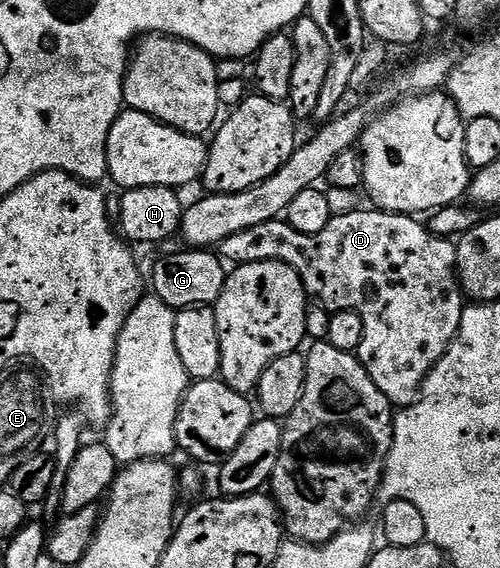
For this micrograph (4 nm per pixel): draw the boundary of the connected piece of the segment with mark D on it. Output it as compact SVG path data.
M355 208L346 214L335 214L331 217L328 228L319 234L305 234L296 232L290 223L285 220L275 220L268 224L256 224L256 228L248 228L244 232L236 232L236 236L228 236L217 246L216 250L227 263L234 266L243 266L253 262L283 262L293 268L300 276L302 287L306 289L307 295L311 299L317 300L326 310L333 312L335 310L354 310L364 320L364 340L360 340L360 348L356 351L358 359L364 364L368 376L372 376L372 384L388 396L391 407L405 408L418 399L422 392L422 385L426 383L426 377L434 370L434 365L439 362L446 354L446 349L452 344L456 332L460 328L460 320L464 309L464 291L462 283L458 281L458 247L449 238L441 238L433 234L425 225L422 226L417 217L408 214L389 214L386 210L369 208L362 210Z

